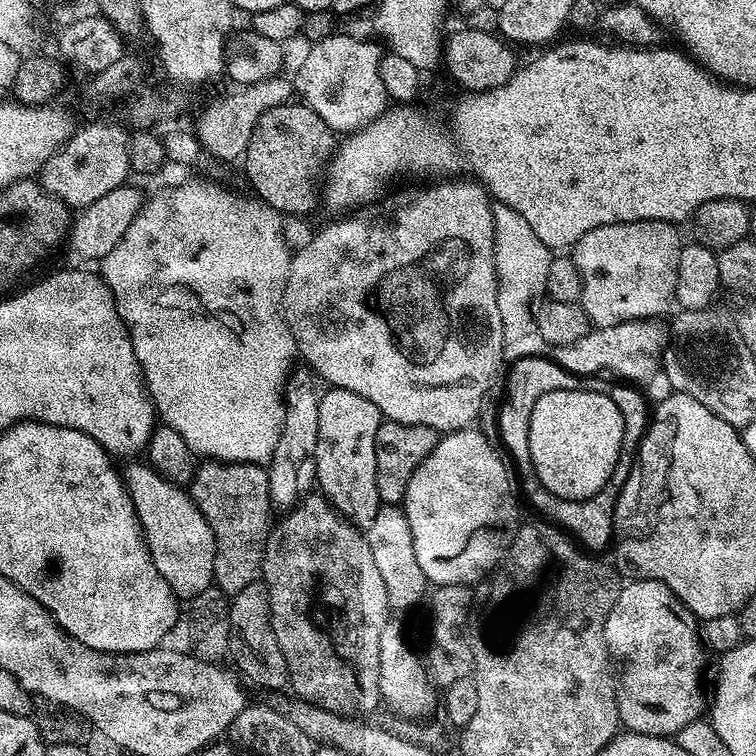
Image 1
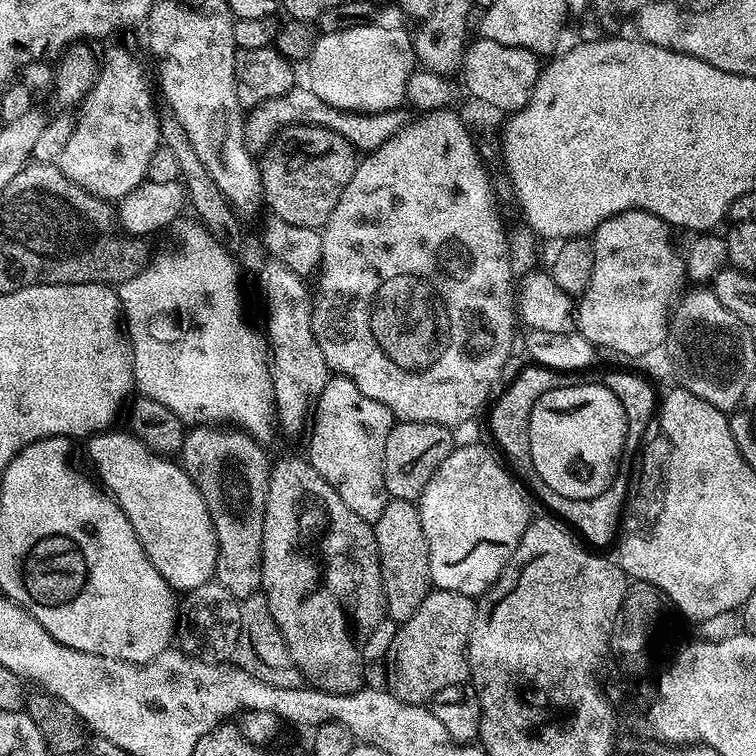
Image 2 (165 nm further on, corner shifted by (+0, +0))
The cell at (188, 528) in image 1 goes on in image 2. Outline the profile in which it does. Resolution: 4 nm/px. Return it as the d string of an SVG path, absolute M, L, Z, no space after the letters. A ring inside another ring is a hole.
M116 431L97 432L86 440L88 456L100 475L99 483L105 484L103 487L114 497L116 505L126 514L126 518L130 518L130 526L134 526L138 542L142 542L150 562L154 562L158 574L166 578L170 587L185 594L211 581L216 575L216 531L198 486L175 459L152 452L131 431Z

